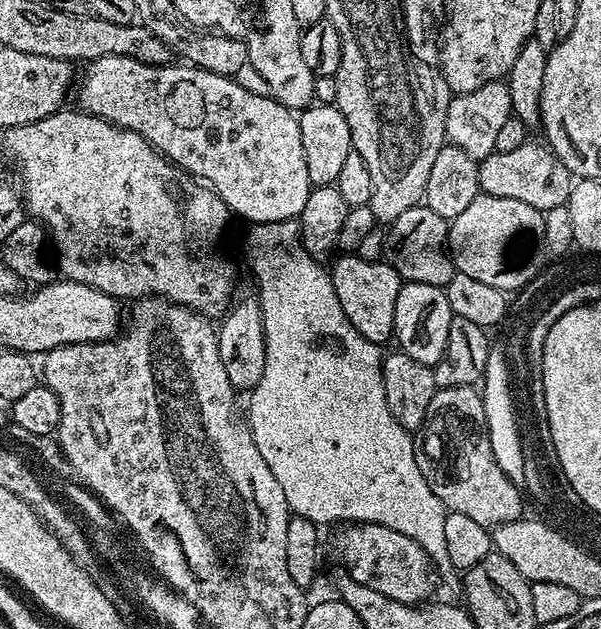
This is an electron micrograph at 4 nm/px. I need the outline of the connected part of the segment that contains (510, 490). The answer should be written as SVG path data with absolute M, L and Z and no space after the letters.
M476 386L437 389L434 400L430 400L426 420L420 425L415 444L418 468L422 468L426 484L430 484L434 496L442 500L445 510L462 512L462 516L470 516L470 520L489 528L495 528L504 522L513 522L514 519L521 517L523 510L520 509L524 506L523 500L520 499L521 487L515 482L516 487L503 470L505 467L498 460L494 460L494 448L490 448L484 395Z

